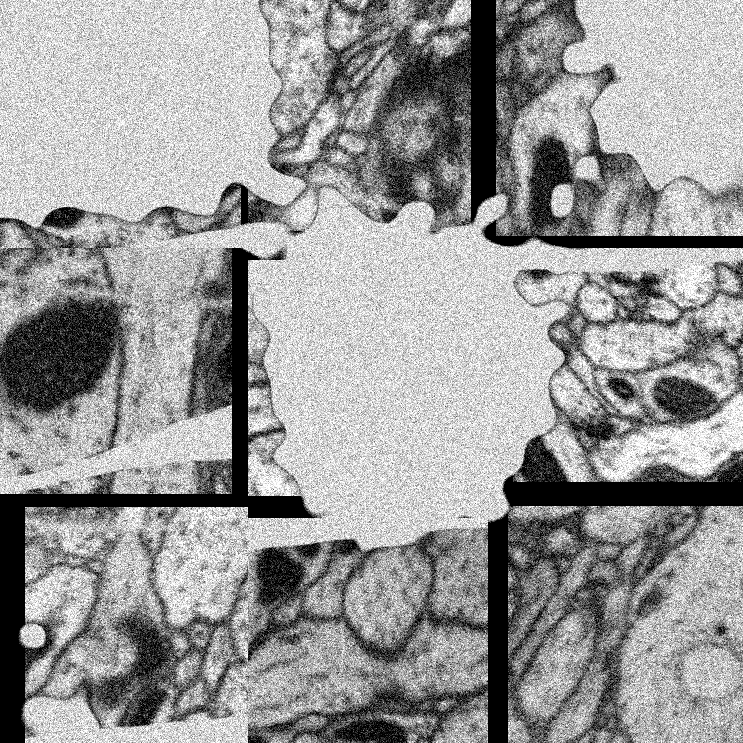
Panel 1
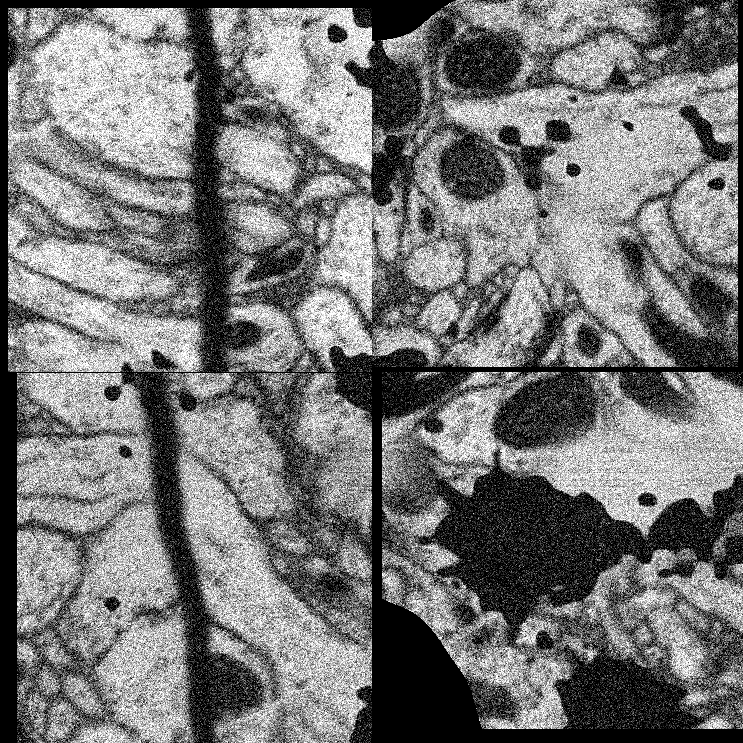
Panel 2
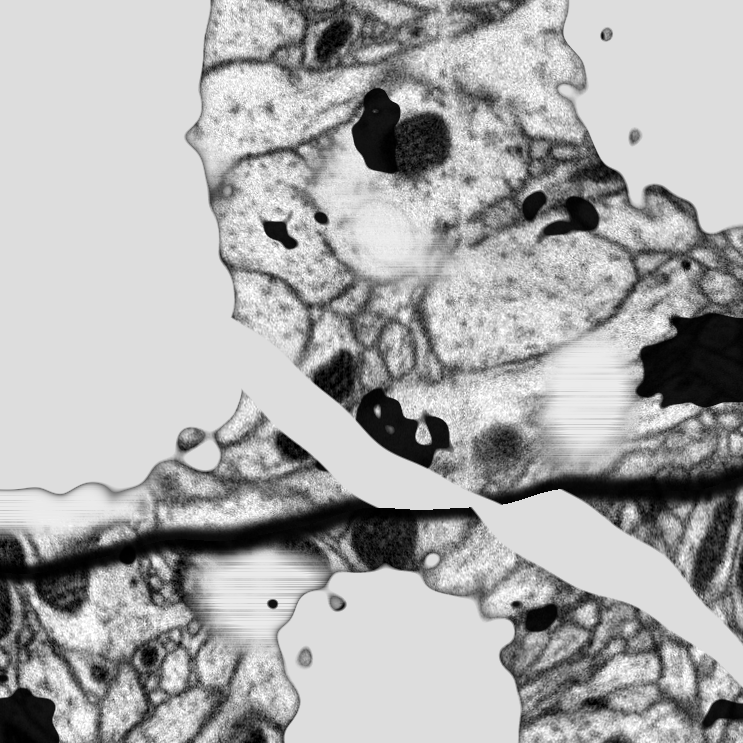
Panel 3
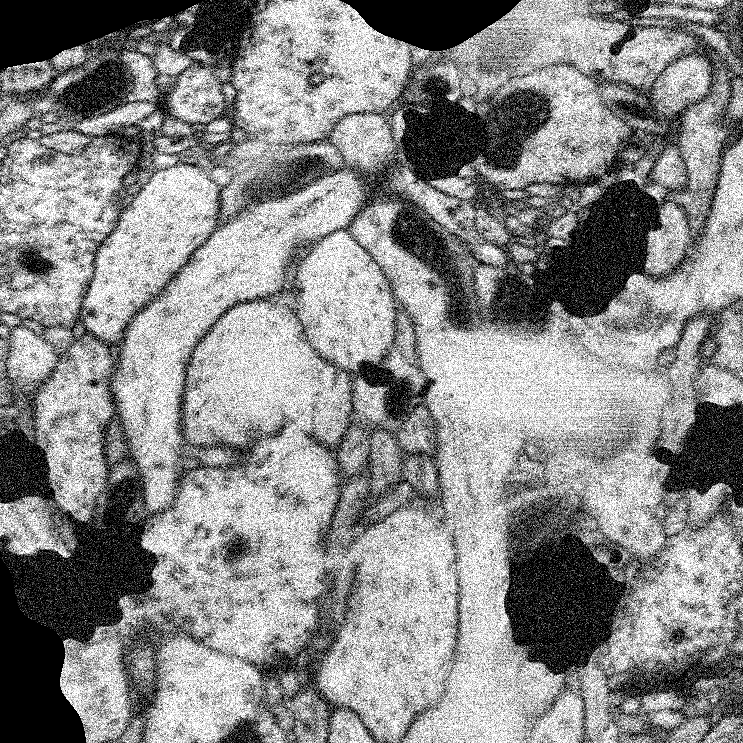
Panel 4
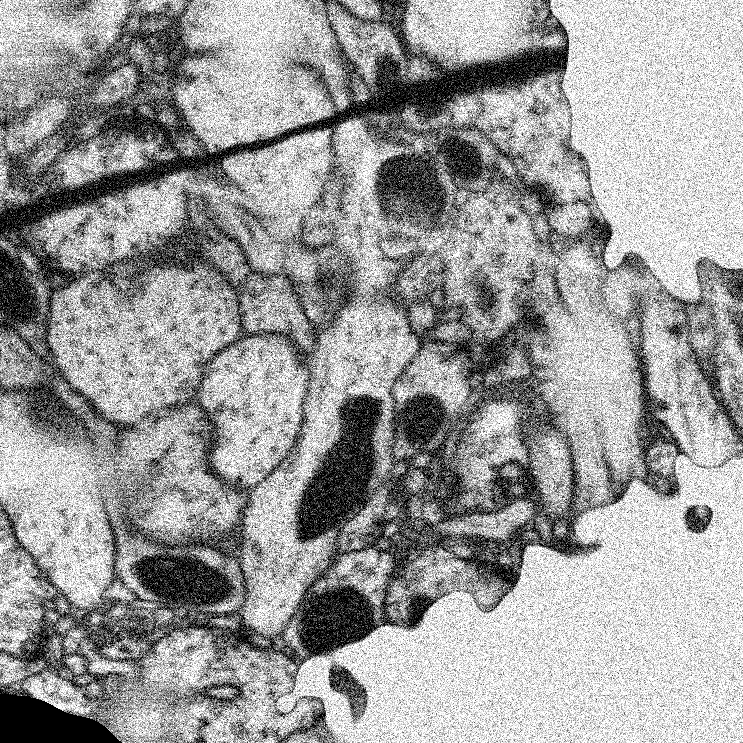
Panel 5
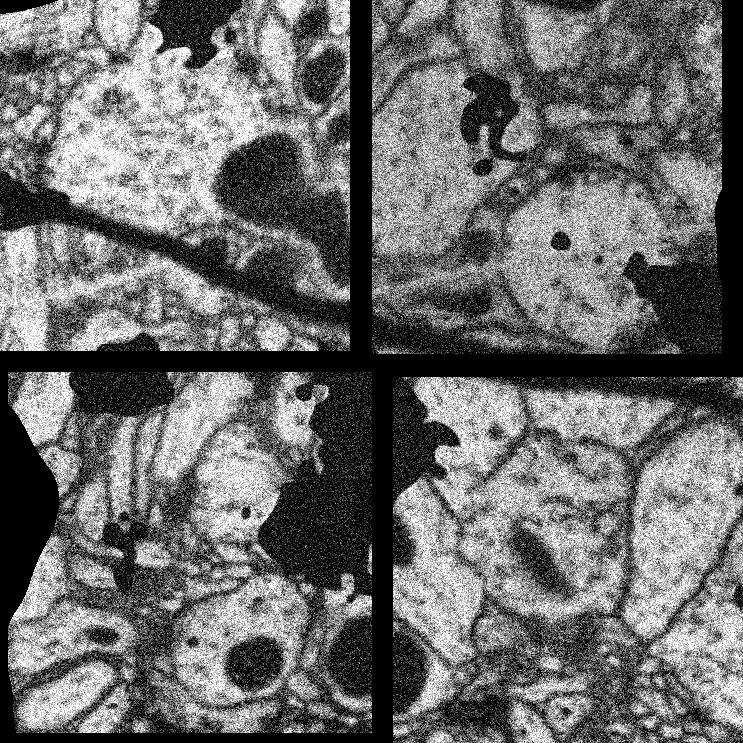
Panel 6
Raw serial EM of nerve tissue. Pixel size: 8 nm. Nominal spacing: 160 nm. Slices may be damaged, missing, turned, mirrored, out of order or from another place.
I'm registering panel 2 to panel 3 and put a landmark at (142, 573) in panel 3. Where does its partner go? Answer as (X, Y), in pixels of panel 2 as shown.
(511, 265)

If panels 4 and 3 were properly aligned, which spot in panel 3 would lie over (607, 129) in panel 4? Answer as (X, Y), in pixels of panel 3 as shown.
(128, 656)

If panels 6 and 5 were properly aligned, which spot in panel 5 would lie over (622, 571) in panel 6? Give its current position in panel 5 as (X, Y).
(107, 514)

